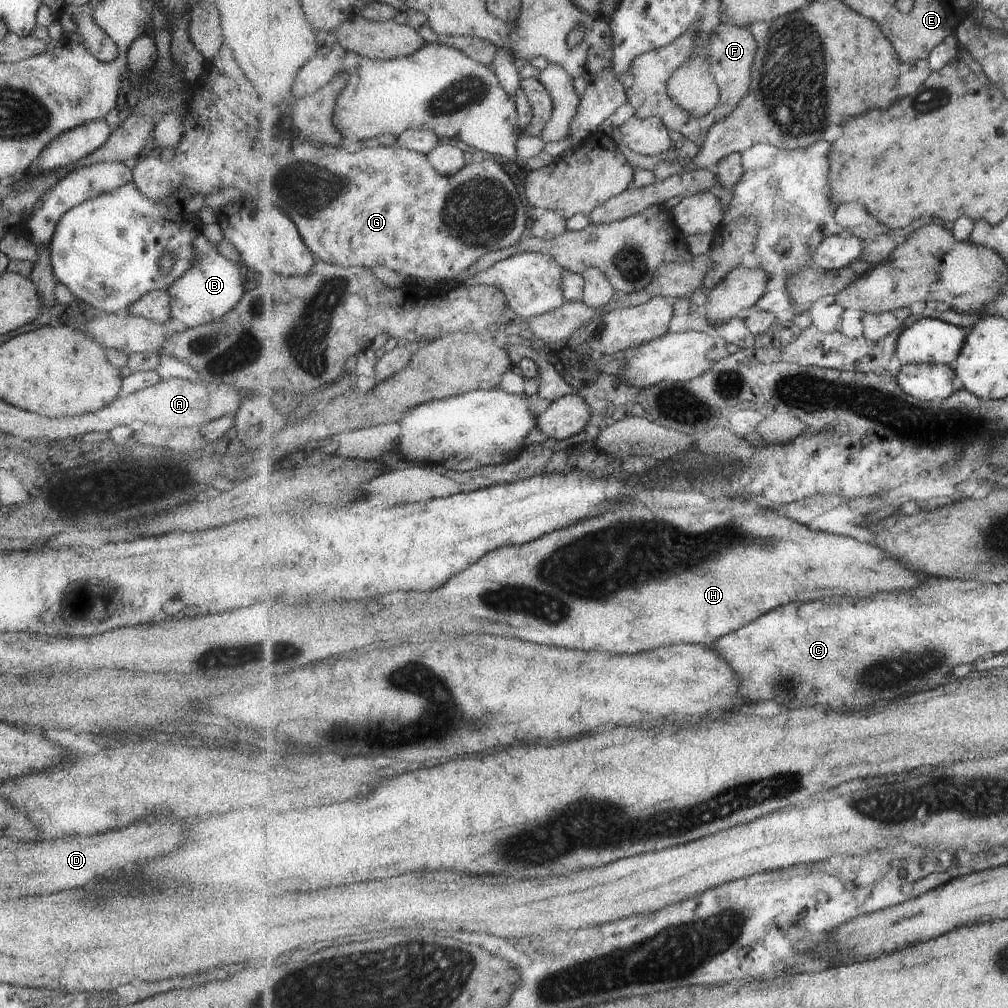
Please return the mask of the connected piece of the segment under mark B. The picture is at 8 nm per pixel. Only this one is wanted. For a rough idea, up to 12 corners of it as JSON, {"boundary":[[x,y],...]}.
{"boundary":[[203,236],[167,288],[186,327],[220,317],[251,278]]}

